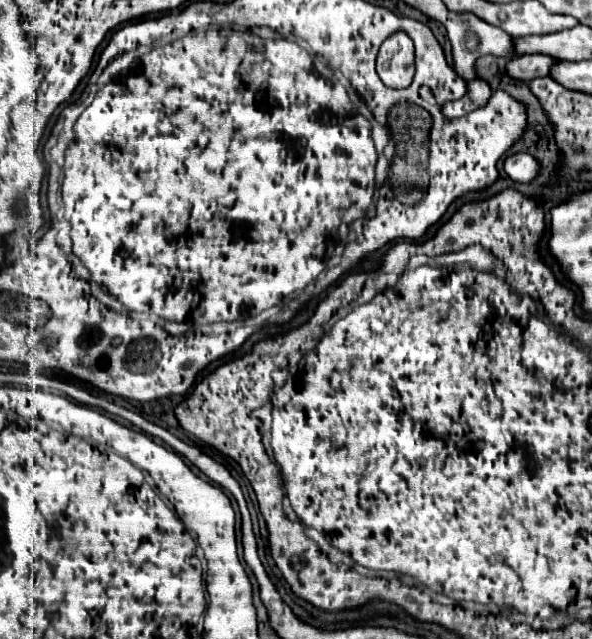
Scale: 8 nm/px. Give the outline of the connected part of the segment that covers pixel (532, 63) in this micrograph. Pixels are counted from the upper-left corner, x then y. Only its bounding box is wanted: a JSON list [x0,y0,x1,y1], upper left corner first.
[507,55,559,81]

